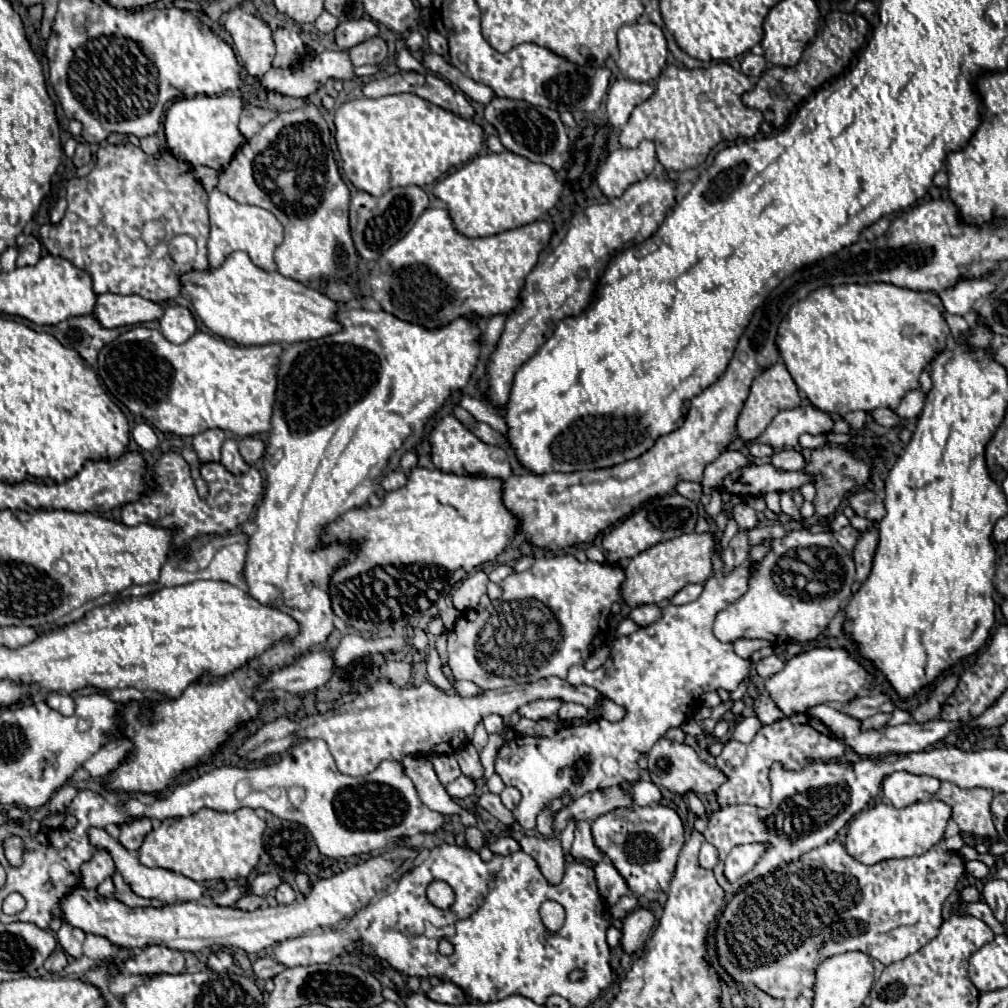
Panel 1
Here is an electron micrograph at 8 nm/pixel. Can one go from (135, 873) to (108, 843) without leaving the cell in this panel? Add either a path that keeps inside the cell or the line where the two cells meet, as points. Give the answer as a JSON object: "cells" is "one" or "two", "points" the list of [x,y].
{"cells":"one","points":[[124,857]]}

